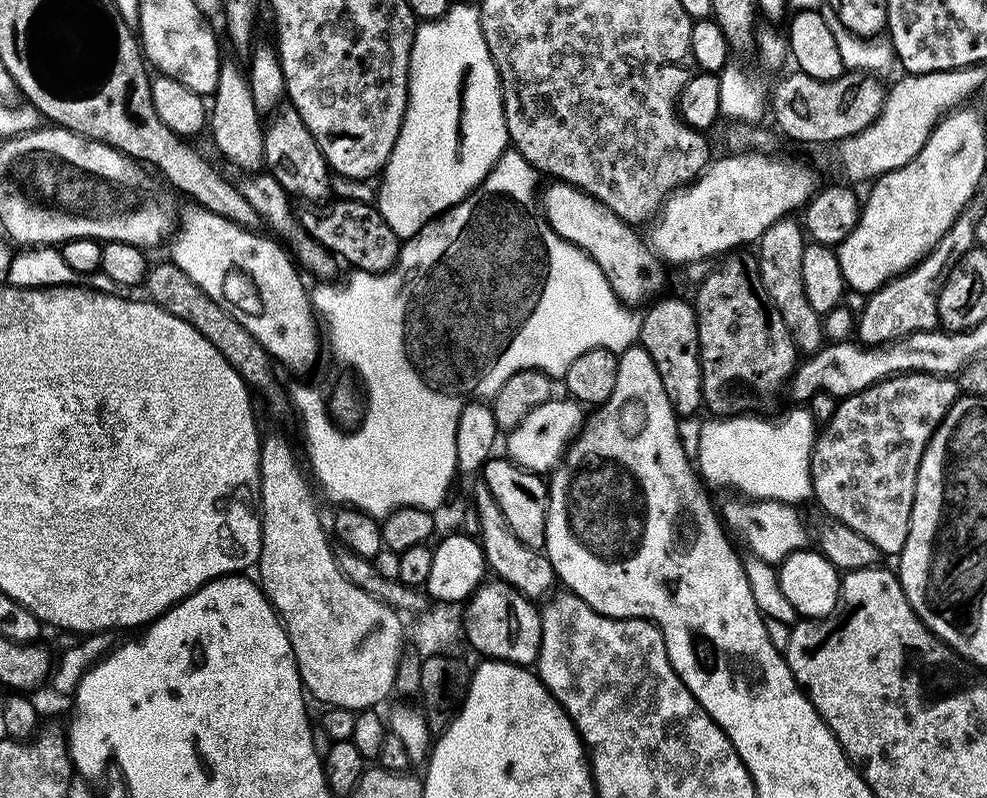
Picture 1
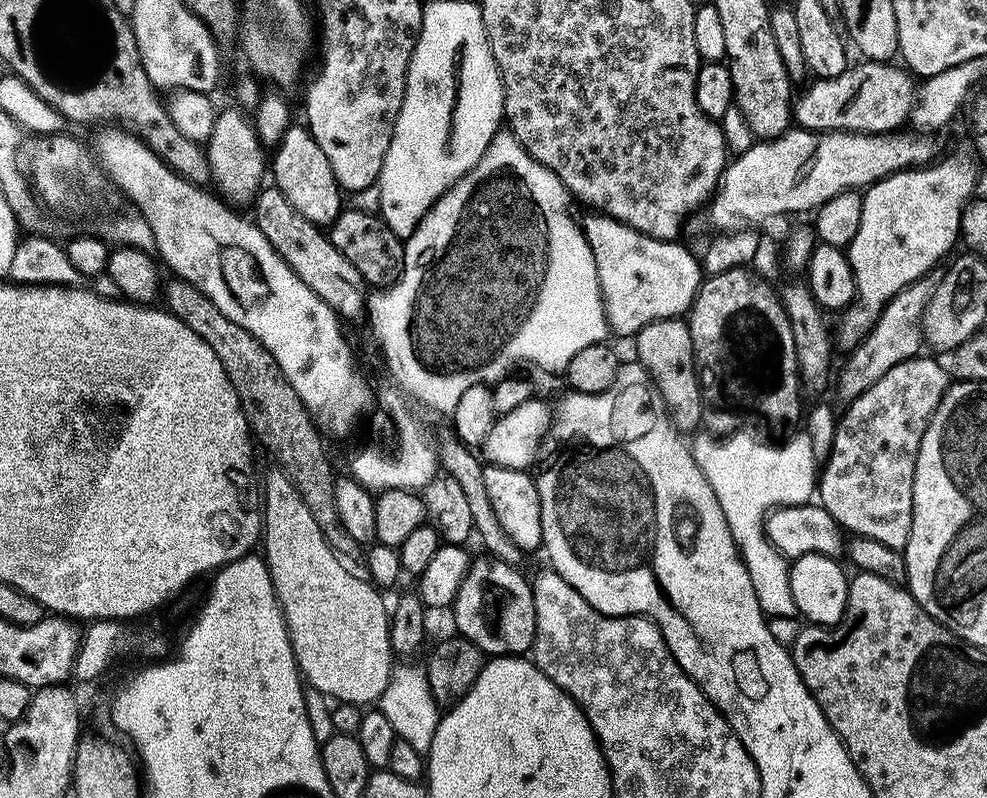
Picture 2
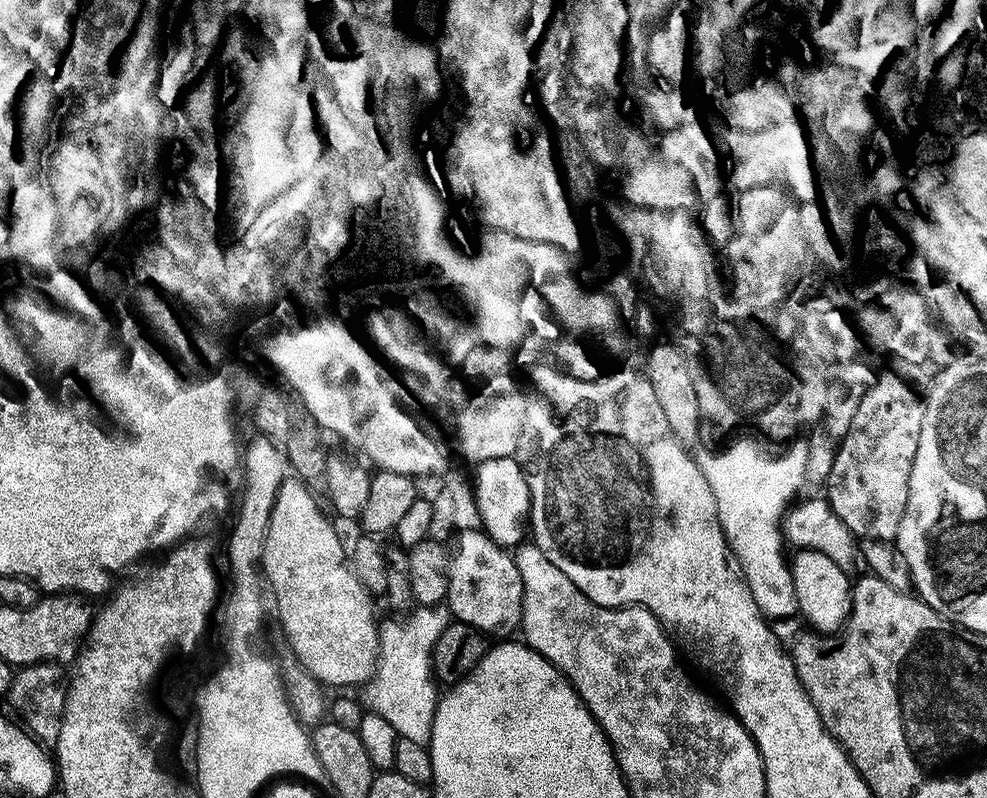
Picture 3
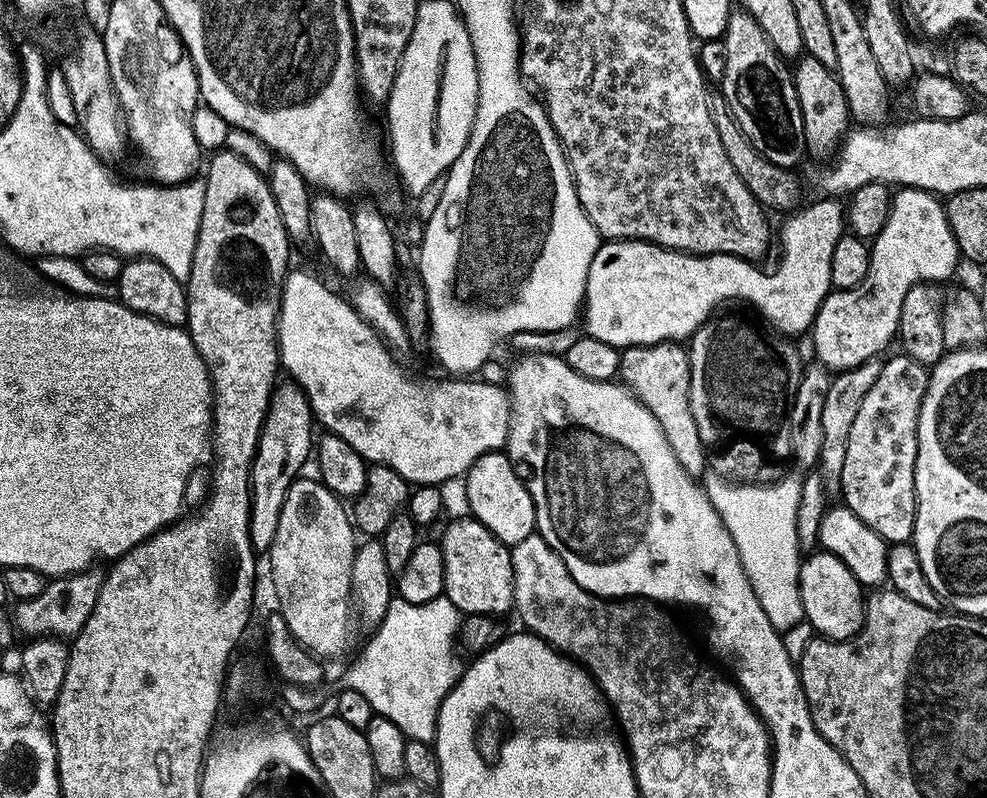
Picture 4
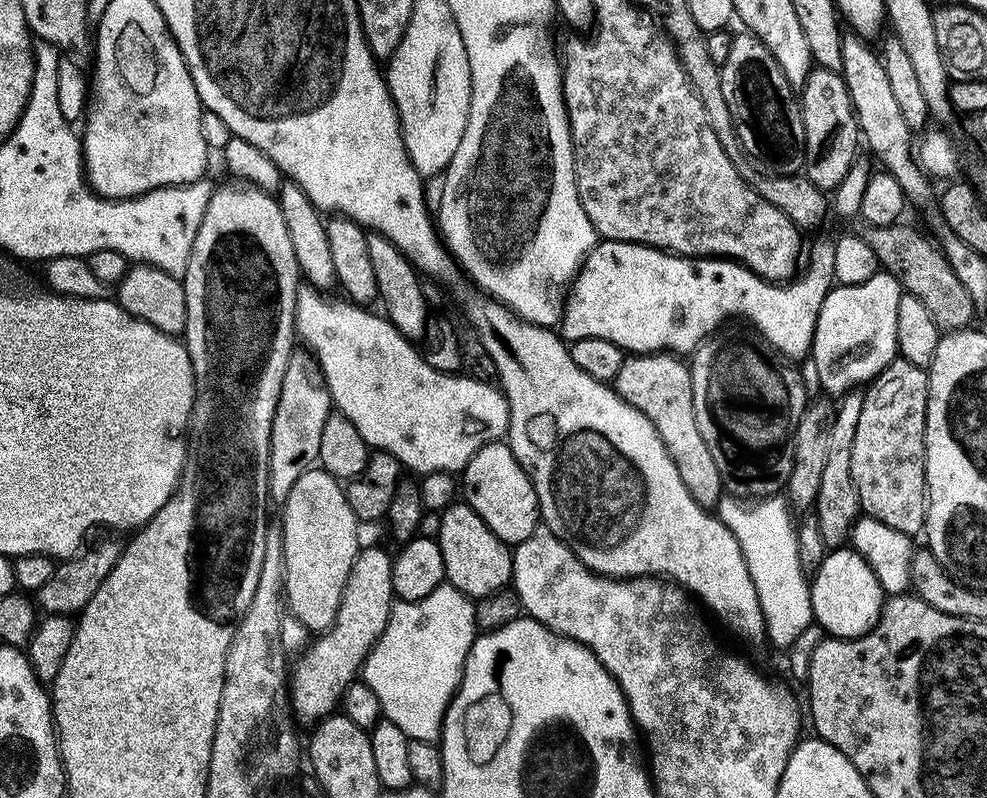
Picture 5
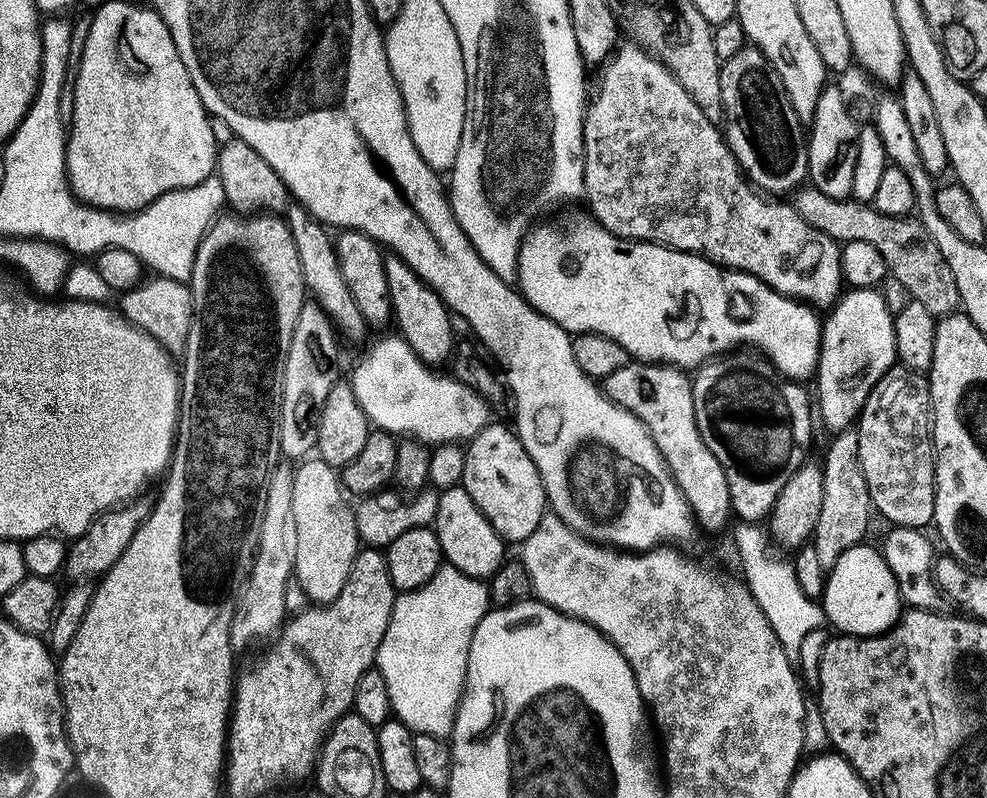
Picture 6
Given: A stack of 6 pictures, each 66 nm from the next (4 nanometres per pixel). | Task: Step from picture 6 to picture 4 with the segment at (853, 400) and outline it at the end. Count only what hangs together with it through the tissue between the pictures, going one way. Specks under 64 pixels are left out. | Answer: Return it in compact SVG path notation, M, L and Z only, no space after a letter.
M903 187L893 193L892 204L882 230L870 244L870 267L867 277L856 287L837 289L823 300L815 322L810 329L810 337L816 352L815 359L828 371L839 374L855 371L864 362L880 353L899 333L902 301L906 294L920 283L931 284L934 280L944 280L953 275L961 257L957 240L950 230L941 199L926 190Z

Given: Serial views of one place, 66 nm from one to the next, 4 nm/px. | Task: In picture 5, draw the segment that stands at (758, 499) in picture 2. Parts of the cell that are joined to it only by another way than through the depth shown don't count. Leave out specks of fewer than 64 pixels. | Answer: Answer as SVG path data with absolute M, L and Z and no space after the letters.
M724 498L718 505L718 515L734 534L742 550L742 558L746 558L746 570L750 570L754 590L758 590L758 602L760 613L764 616L766 636L772 639L774 647L788 650L798 638L798 634L802 634L806 626L814 623L814 617L810 580L798 560L796 528L791 516L793 513L786 507L785 501L781 500L764 498L753 503L756 504L753 508L743 508L739 499Z

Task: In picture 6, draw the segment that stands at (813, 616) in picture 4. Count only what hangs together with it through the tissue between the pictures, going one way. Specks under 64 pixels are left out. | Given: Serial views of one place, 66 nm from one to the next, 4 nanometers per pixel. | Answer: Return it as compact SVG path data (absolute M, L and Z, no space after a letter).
M861 542L850 546L842 553L823 581L822 607L827 623L829 625L832 623L837 633L846 636L879 636L900 619L902 601L896 587L895 576L884 561L879 547L871 548L868 542Z

